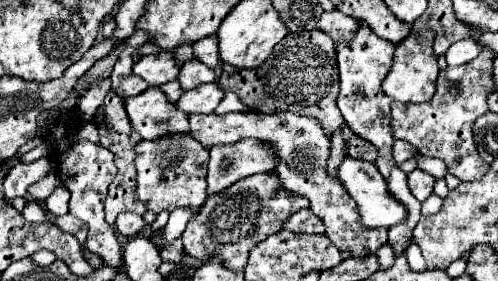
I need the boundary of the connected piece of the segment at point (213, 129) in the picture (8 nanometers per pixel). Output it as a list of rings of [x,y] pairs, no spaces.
[[[225,113],[225,115],[191,115],[189,117],[191,135],[205,147],[219,143],[235,143],[241,137],[257,137],[261,141],[271,141],[279,153],[279,165],[275,169],[283,187],[291,193],[303,195],[311,201],[311,211],[325,223],[325,235],[339,251],[351,251],[351,255],[375,253],[387,243],[387,229],[365,229],[361,225],[355,201],[347,195],[337,179],[331,179],[325,171],[331,141],[323,133],[321,125],[311,117],[299,117],[295,113]]]

